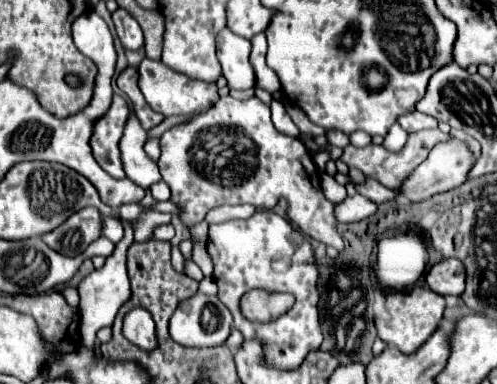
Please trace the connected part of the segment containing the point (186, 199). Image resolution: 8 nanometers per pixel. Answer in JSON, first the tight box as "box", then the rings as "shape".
{"box":[157,96,343,248],"shape":[[[223,96],[211,110],[197,114],[193,120],[185,124],[177,124],[169,128],[161,136],[161,158],[157,162],[163,182],[171,188],[171,202],[179,208],[179,220],[189,228],[203,222],[205,214],[221,204],[253,204],[255,208],[269,210],[279,198],[285,198],[293,208],[293,224],[307,236],[325,242],[327,246],[341,248],[343,240],[335,230],[333,204],[323,196],[319,172],[313,164],[311,152],[307,146],[293,136],[279,134],[271,122],[269,106],[259,98],[251,100],[235,100],[231,96]]]}

